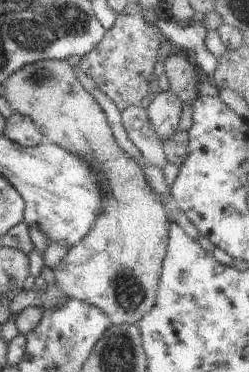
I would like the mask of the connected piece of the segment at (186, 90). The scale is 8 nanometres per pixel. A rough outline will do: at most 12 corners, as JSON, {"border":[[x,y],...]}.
{"border":[[182,51],[164,61],[170,90],[183,104],[197,95],[200,69]]}

